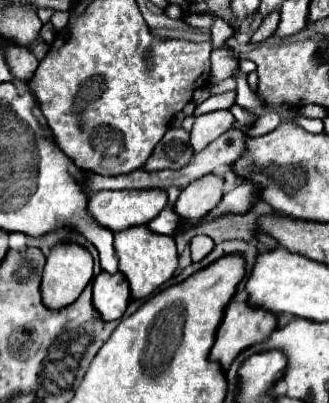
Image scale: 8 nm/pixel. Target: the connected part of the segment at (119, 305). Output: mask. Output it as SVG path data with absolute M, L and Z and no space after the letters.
M99 273L93 281L91 303L103 321L121 319L129 303L129 291L127 291L127 283L123 283L123 275Z

